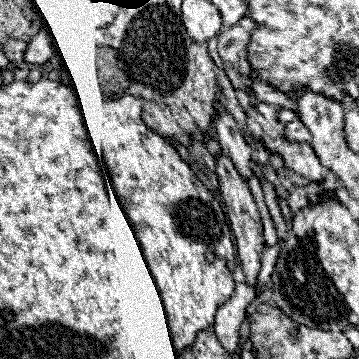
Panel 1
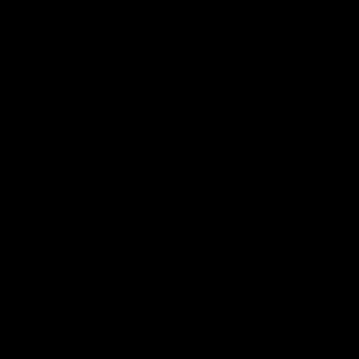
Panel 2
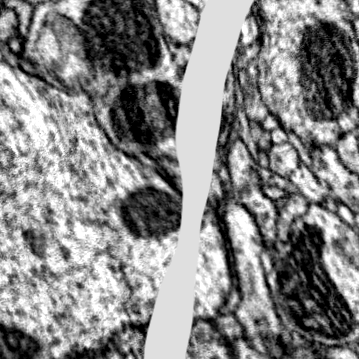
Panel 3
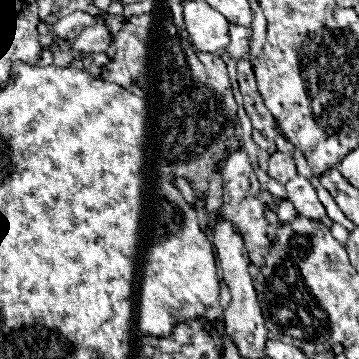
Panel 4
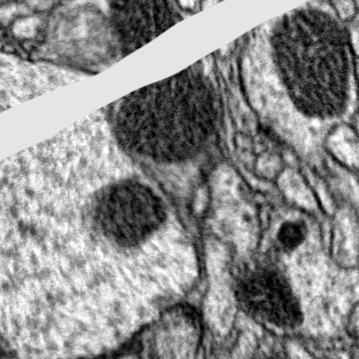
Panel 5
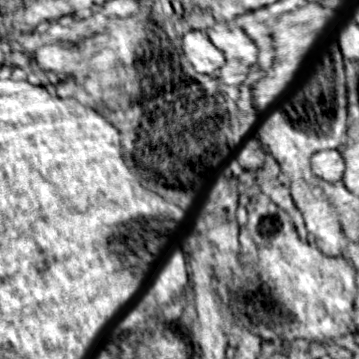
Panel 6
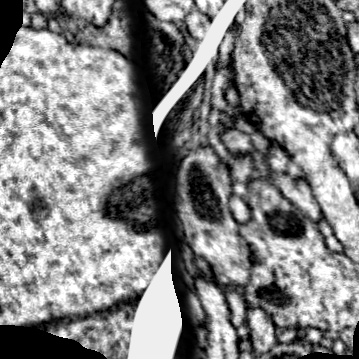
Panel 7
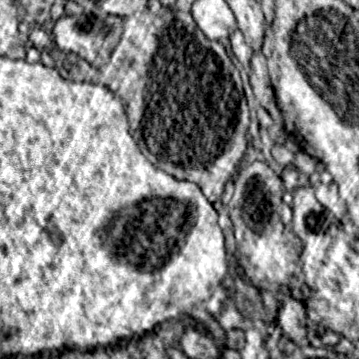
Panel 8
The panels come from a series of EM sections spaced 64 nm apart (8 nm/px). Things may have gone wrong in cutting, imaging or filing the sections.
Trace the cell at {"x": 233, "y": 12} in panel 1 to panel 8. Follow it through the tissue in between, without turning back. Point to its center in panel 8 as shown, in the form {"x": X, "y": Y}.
{"x": 241, "y": 50}

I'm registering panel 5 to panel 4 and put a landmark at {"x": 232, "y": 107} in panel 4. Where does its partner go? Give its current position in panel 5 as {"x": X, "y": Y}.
{"x": 216, "y": 110}

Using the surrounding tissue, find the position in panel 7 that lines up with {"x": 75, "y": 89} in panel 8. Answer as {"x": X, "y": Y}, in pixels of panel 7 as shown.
{"x": 82, "y": 54}

